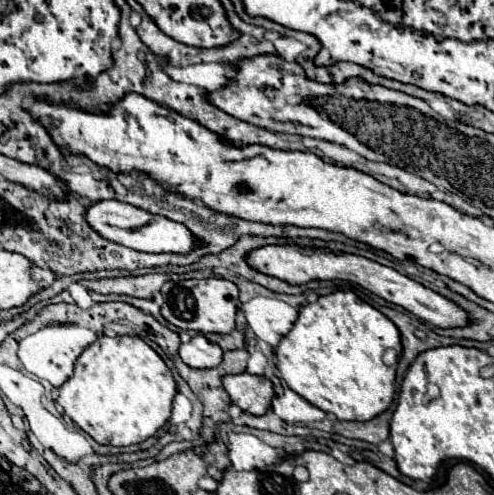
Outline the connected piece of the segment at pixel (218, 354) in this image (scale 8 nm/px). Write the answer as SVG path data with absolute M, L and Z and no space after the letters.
M203 335L191 337L187 343L181 343L179 357L195 369L211 369L217 367L223 359L223 351L217 343L207 341Z

